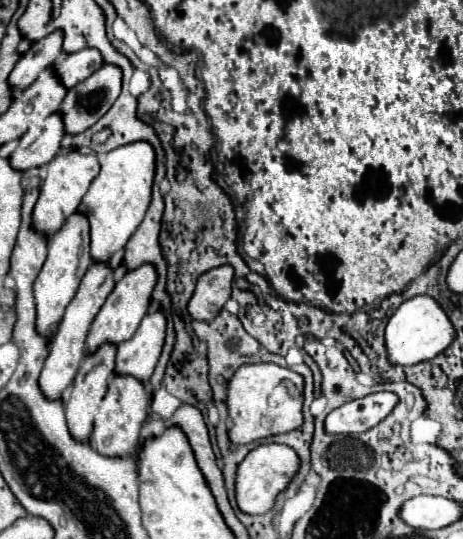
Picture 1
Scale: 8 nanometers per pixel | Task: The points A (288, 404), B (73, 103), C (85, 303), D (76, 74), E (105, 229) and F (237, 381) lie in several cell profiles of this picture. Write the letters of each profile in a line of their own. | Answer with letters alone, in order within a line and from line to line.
A F
B
C
D
E

